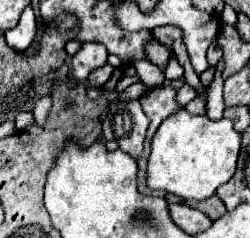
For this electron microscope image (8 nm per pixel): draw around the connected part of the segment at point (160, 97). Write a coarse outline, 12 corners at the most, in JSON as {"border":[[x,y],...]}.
{"border":[[174,88],[150,90],[140,98],[150,118],[138,170],[146,166],[156,128],[180,106]]}

